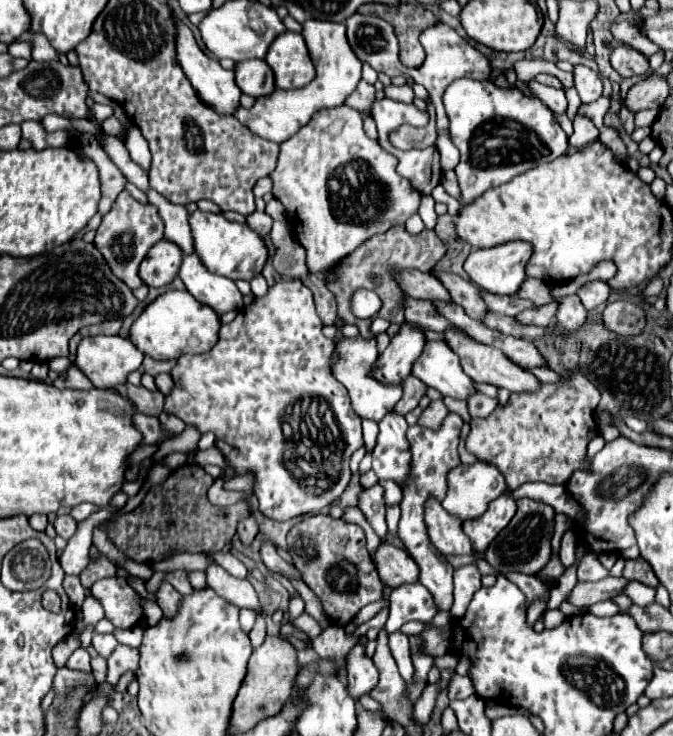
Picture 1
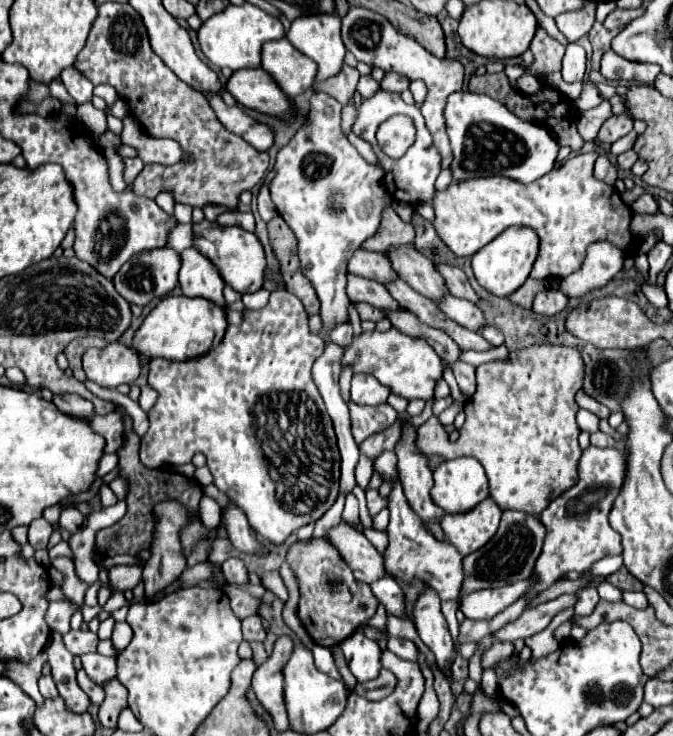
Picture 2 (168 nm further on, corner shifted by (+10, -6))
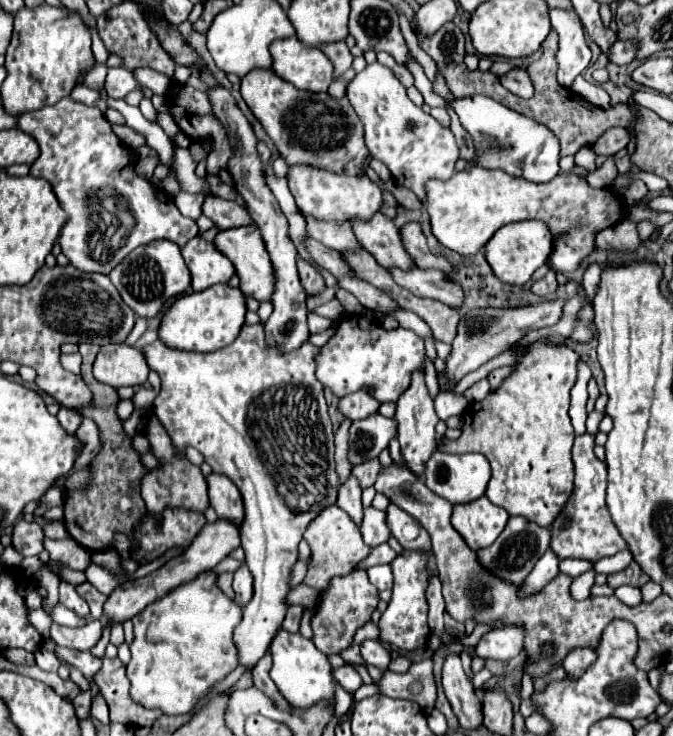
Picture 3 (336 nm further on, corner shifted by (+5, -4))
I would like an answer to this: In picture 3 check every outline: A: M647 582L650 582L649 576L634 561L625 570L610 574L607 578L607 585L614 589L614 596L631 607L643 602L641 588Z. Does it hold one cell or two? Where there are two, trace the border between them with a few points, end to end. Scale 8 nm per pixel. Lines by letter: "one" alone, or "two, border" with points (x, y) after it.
A: two, border (614, 589), (624, 584), (630, 584), (640, 589)

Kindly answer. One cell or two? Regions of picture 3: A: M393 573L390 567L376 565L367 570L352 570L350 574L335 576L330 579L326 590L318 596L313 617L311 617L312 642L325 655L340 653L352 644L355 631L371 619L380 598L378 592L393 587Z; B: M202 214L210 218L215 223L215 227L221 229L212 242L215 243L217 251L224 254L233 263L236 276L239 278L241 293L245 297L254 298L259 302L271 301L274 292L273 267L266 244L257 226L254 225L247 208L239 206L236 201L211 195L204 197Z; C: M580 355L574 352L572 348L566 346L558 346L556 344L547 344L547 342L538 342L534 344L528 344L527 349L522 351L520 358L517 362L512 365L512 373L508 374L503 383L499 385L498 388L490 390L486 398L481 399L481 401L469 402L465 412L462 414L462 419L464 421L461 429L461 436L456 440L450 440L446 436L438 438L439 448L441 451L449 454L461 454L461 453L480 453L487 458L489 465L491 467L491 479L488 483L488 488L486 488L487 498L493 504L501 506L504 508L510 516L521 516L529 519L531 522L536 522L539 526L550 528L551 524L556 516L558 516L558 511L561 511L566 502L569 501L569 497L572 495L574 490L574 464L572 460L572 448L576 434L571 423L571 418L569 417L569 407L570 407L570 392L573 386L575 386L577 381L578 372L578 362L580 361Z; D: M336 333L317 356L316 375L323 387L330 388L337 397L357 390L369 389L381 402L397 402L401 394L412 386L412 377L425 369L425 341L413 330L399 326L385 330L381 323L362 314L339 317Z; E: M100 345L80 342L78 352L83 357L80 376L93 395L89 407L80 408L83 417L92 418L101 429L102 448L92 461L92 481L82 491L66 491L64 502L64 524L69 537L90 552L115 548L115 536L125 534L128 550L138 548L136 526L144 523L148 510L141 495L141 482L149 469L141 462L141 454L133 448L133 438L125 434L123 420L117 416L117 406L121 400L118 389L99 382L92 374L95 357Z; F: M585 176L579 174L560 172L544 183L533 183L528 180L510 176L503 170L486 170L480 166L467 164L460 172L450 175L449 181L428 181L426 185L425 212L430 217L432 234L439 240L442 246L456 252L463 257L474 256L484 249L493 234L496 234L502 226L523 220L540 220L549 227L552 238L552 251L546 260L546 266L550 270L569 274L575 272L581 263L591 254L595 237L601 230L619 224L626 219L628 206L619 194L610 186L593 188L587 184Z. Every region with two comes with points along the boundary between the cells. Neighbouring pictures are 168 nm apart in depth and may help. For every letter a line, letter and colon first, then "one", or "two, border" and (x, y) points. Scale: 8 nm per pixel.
A: two, border (366, 570), (368, 581), (378, 591)
B: two, border (252, 223), (236, 227), (221, 229)
C: one
D: one
E: one
F: one

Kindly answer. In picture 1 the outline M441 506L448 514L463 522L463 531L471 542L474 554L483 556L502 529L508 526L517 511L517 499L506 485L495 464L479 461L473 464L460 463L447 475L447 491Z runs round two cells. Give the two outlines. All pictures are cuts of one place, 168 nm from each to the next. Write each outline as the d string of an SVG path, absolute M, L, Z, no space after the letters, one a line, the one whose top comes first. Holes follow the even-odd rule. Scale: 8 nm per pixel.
M479 461L473 464L460 463L450 470L447 475L447 491L441 506L448 514L454 515L461 522L474 520L486 512L490 502L507 492L505 478L495 464Z
M511 489L490 502L482 516L463 523L463 531L471 542L474 554L483 556L502 529L508 526L517 511L517 499L513 498Z

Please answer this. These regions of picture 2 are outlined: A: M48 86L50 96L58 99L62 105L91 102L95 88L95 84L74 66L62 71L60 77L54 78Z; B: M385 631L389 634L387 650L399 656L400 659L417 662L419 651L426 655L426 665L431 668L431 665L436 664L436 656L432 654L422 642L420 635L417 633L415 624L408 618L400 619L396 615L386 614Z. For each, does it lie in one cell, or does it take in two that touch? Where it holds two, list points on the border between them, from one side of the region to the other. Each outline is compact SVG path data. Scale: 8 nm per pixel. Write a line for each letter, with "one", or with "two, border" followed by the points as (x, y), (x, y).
A: two, border (59, 77), (67, 93), (76, 103)
B: two, border (389, 636), (407, 637), (419, 650)

